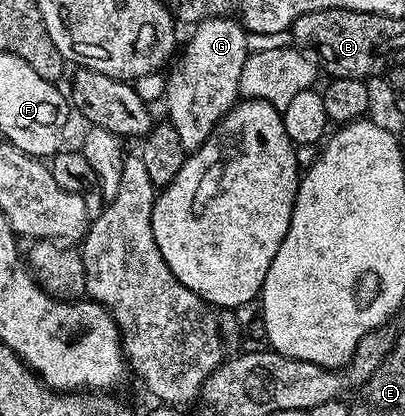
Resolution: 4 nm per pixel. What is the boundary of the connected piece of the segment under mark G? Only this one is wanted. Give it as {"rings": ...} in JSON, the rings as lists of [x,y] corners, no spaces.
{"rings":[[[212,16],[203,19],[194,27],[191,39],[187,42],[187,51],[179,58],[179,63],[171,70],[167,78],[167,114],[171,126],[177,128],[177,140],[183,145],[184,151],[190,152],[205,142],[215,131],[215,126],[230,112],[240,97],[239,81],[241,68],[245,68],[248,56],[246,36],[242,22],[231,16]]]}

